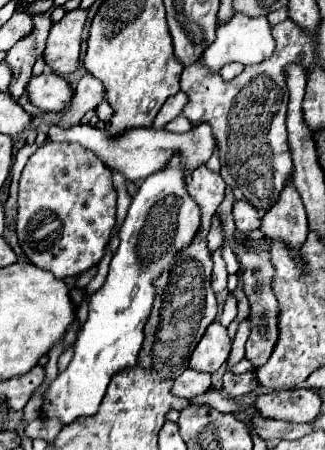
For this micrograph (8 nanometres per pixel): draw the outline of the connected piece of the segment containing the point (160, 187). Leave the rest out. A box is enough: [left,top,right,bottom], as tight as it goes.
[41,152,201,424]

